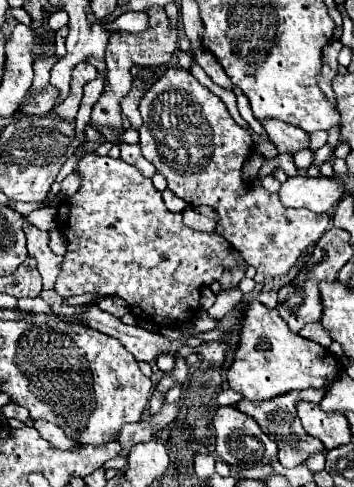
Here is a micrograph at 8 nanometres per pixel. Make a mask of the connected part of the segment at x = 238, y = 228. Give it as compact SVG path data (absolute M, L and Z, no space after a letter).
M166 68L162 76L142 96L138 110L144 120L142 128L138 130L142 156L156 166L156 172L168 180L168 190L172 190L178 198L182 198L192 206L196 204L212 206L220 216L218 232L260 274L268 278L284 276L302 256L302 252L310 248L328 230L330 224L328 214L316 214L304 208L288 210L280 204L278 194L270 194L266 190L248 190L248 184L242 182L240 168L254 148L252 136L242 126L236 124L236 120L226 110L224 102L216 94L212 94L206 86L202 86L188 70Z

